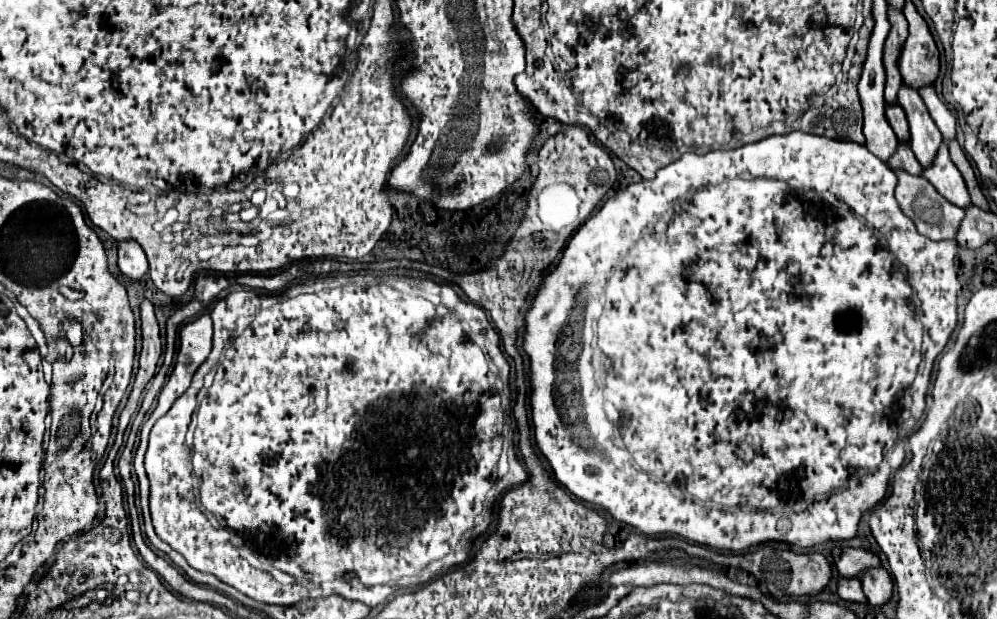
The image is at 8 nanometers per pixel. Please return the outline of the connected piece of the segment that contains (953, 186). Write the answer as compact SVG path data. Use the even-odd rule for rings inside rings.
M945 143L939 149L939 157L935 157L935 165L931 165L931 169L925 169L923 177L927 177L949 203L953 203L961 209L971 207L971 197L967 193L965 181L963 181L959 169L955 167L955 163L951 161L949 149Z

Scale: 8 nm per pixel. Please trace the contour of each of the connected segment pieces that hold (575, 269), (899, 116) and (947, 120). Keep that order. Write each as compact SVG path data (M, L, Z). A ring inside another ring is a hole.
M793 131L733 151L711 151L705 155L685 153L671 165L659 169L655 179L639 181L609 197L603 207L573 233L559 265L543 277L531 307L525 311L523 349L529 355L535 443L549 461L555 479L579 501L605 509L615 521L643 535L677 535L689 543L719 551L743 553L767 543L787 543L807 549L827 541L853 539L861 515L885 497L891 474L903 462L910 461L909 437L923 425L933 405L935 381L929 384L933 361L941 359L941 355L955 345L957 338L953 341L949 337L958 324L963 325L957 323L957 291L960 276L969 274L969 269L955 265L957 243L931 241L919 235L915 223L895 201L895 185L897 175L865 145ZM903 267L907 269L907 277L901 271ZM633 377L637 377L637 393L627 393L633 387ZM901 415L905 421L899 429L895 421L899 421Z
M887 105L887 119L889 119L889 125L895 131L897 139L907 143L909 141L909 125L907 125L903 109L899 105Z
M923 87L923 89L919 89L919 95L923 97L923 101L925 101L925 105L927 105L929 113L931 113L931 119L937 123L939 131L943 133L945 143L955 139L955 125L957 125L957 121L955 121L953 113L947 109L947 105L937 97L935 89L933 87Z

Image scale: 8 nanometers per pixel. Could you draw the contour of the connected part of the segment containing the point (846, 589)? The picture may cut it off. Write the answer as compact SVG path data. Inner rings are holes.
M841 579L837 591L839 591L839 597L845 599L845 601L851 601L851 603L867 603L867 597L863 593L863 587L861 587L861 581L859 579L855 579L855 581Z

